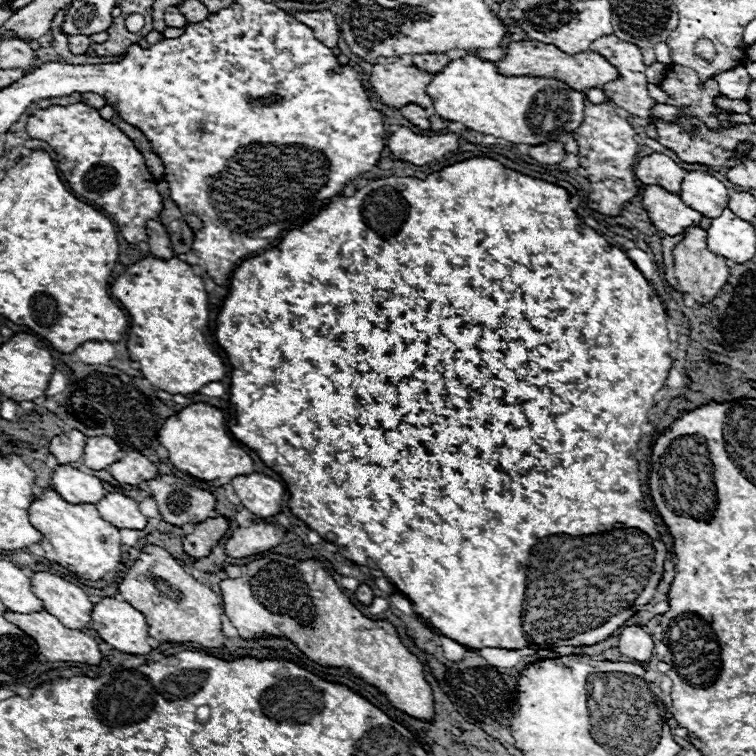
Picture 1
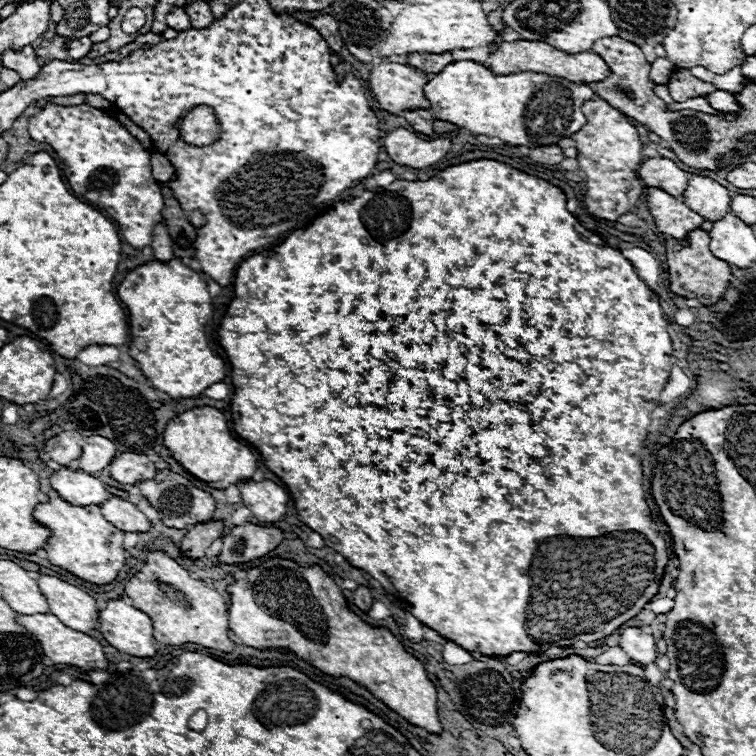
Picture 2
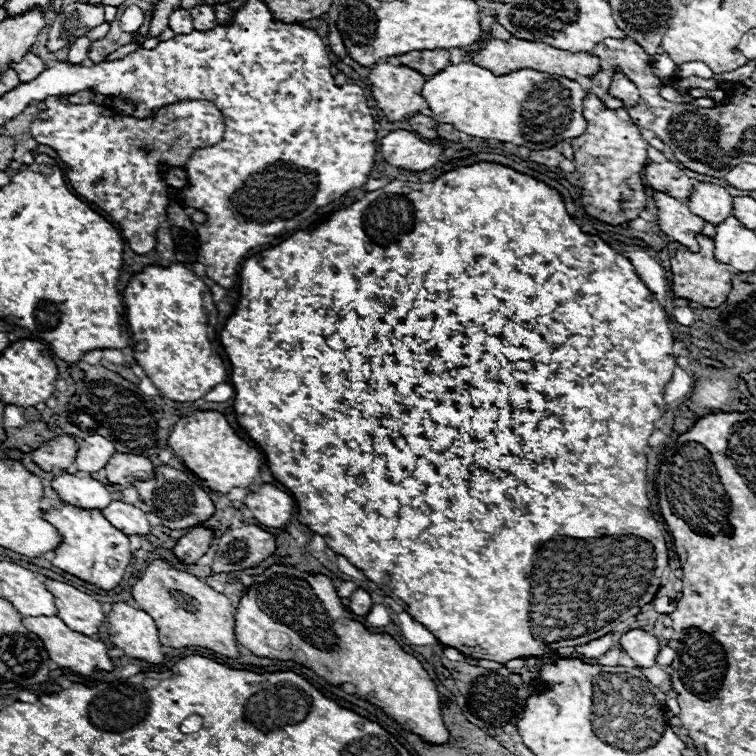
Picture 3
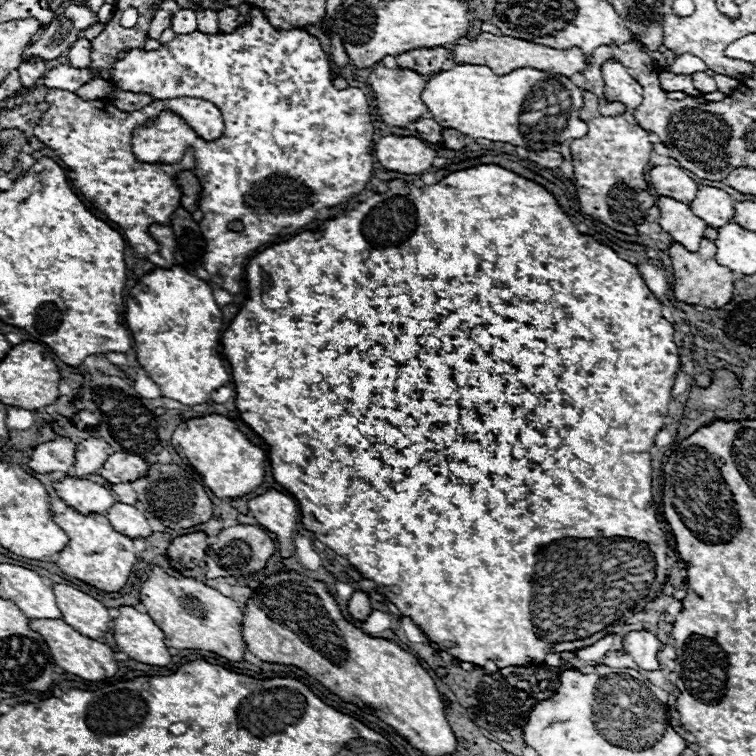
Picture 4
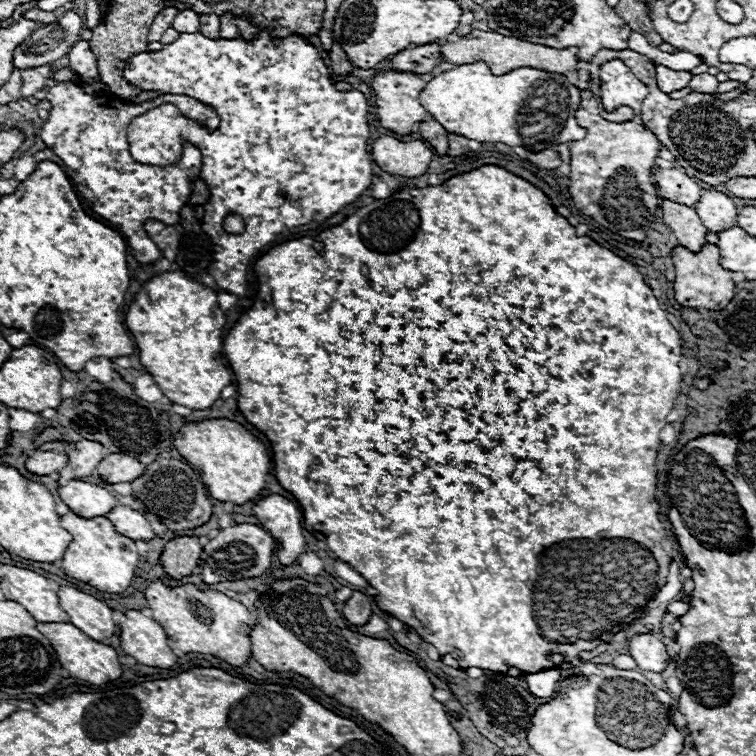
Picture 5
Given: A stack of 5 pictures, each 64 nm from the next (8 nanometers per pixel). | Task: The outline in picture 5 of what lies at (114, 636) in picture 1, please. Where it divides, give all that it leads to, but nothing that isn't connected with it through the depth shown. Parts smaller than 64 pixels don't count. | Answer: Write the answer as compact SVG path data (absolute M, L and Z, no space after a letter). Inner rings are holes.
M128 610L128 612L126 612L126 622L120 624L120 644L122 644L122 650L124 650L128 656L136 658L136 660L138 660L140 664L144 664L144 666L172 668L172 666L178 662L178 656L176 656L176 654L172 652L172 648L168 646L168 636L166 636L164 628L162 628L156 620L144 616L144 614L138 612L138 610Z

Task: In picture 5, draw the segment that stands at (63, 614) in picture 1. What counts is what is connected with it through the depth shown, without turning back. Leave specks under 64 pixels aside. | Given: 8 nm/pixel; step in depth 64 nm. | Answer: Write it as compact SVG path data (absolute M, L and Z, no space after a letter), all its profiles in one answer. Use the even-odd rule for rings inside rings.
M62 586L58 590L60 608L70 616L70 622L88 634L96 642L104 642L118 632L118 626L112 616L112 608L96 600L90 594L84 594L76 588Z

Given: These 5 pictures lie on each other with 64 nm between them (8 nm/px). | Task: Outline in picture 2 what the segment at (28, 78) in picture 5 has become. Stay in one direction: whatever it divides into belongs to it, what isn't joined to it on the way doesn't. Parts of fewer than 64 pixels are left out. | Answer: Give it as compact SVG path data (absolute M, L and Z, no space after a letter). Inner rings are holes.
M26 46L20 54L14 54L12 50L4 52L4 68L16 68L16 72L20 72L20 78L28 80L28 76L36 76L42 66L38 64L34 48Z

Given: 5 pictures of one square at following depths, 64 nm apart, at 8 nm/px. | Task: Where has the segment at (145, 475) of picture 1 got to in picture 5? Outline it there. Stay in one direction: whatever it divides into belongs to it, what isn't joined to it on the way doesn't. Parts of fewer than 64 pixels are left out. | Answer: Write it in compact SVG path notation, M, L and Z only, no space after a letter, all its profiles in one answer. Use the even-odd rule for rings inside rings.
M108 454L104 460L96 466L96 474L104 478L108 484L118 484L118 482L132 482L138 476L142 476L146 470L144 464L136 462L134 458L126 454Z

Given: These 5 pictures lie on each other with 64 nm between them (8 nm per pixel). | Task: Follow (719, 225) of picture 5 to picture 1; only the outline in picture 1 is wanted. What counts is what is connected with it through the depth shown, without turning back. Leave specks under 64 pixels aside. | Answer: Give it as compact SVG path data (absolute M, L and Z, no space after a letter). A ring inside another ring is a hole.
M696 170L686 172L680 198L706 218L716 218L724 208L728 208L728 188L714 176Z

